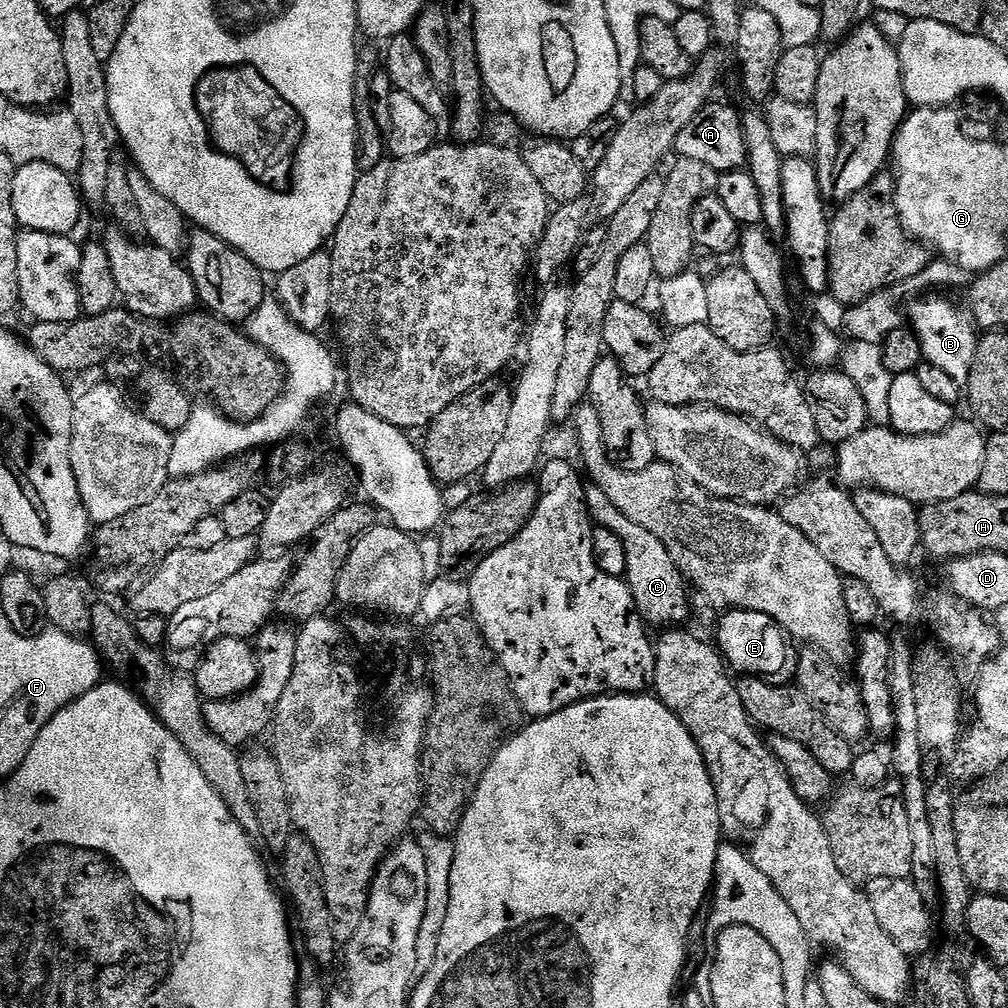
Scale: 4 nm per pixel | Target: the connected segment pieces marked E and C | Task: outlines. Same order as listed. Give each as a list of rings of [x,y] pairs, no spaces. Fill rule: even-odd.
[[[734,608],[723,613],[720,625],[716,628],[718,651],[724,663],[733,673],[740,676],[763,676],[780,678],[784,671],[794,664],[793,641],[780,624],[770,618],[770,614],[762,614],[745,608]]]
[[[595,486],[589,487],[584,494],[584,501],[588,507],[588,515],[592,518],[595,527],[614,530],[618,538],[622,538],[622,546],[626,550],[626,570],[624,576],[632,597],[636,603],[636,609],[644,617],[649,625],[664,624],[660,626],[680,626],[690,611],[690,588],[686,583],[684,575],[678,570],[674,558],[670,558],[670,550],[650,534],[638,522],[626,518],[602,490]]]

